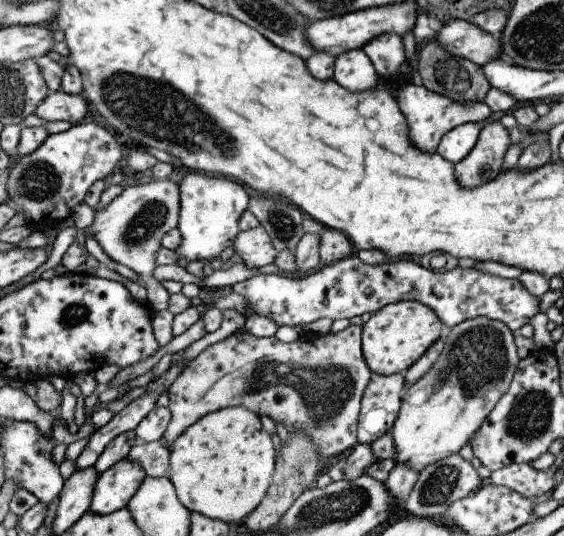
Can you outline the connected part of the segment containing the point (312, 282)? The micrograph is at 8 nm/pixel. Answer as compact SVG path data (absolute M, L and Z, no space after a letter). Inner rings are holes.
M355 253L338 262L321 266L303 277L267 274L233 284L228 290L243 295L249 309L257 316L270 317L278 327L301 327L320 317L351 319L361 313L375 313L387 304L415 300L435 312L444 330L463 320L483 316L499 320L512 332L518 330L538 311L540 298L533 297L517 279L504 279L455 266L449 271L431 271L414 259L387 259L379 265L364 264Z

